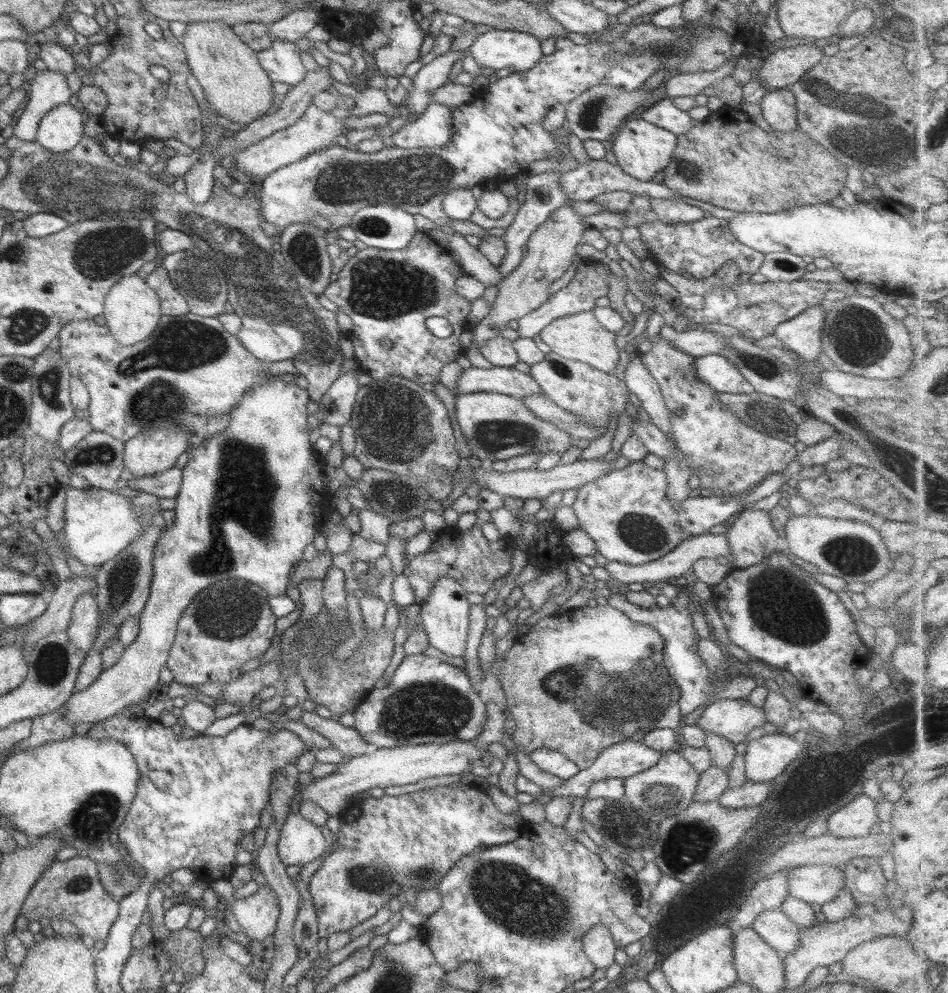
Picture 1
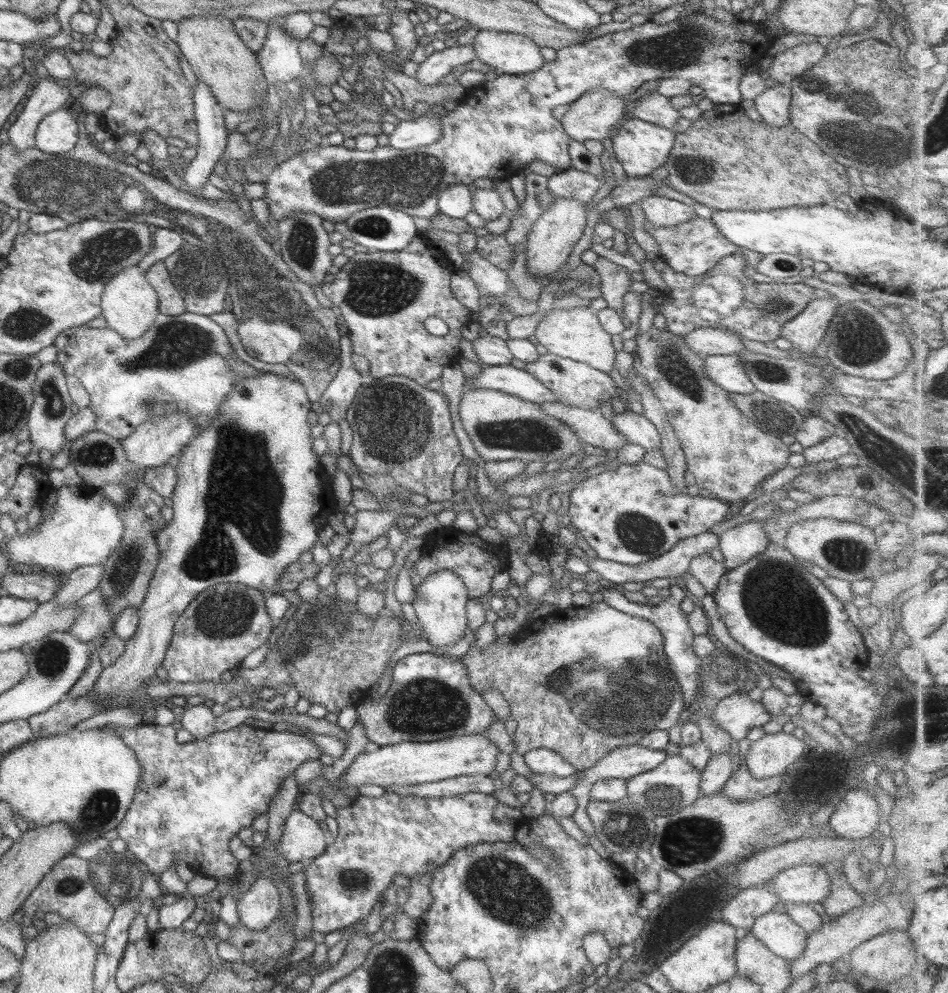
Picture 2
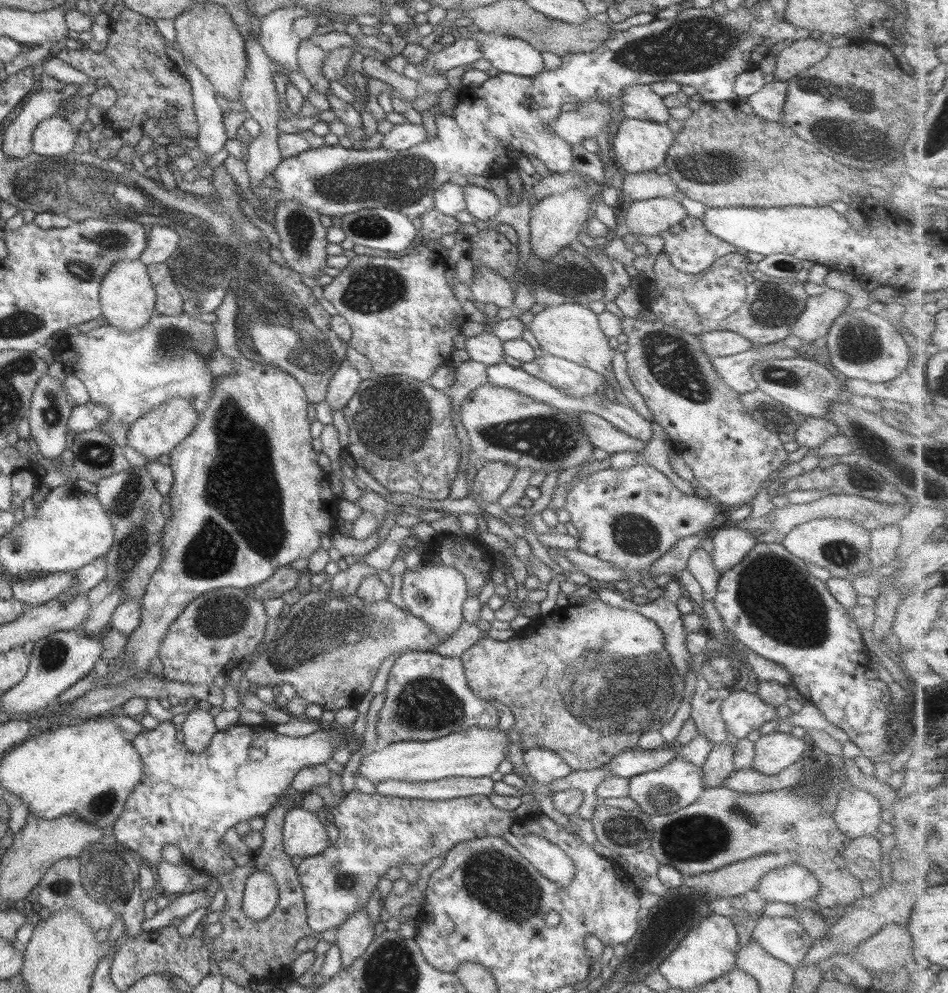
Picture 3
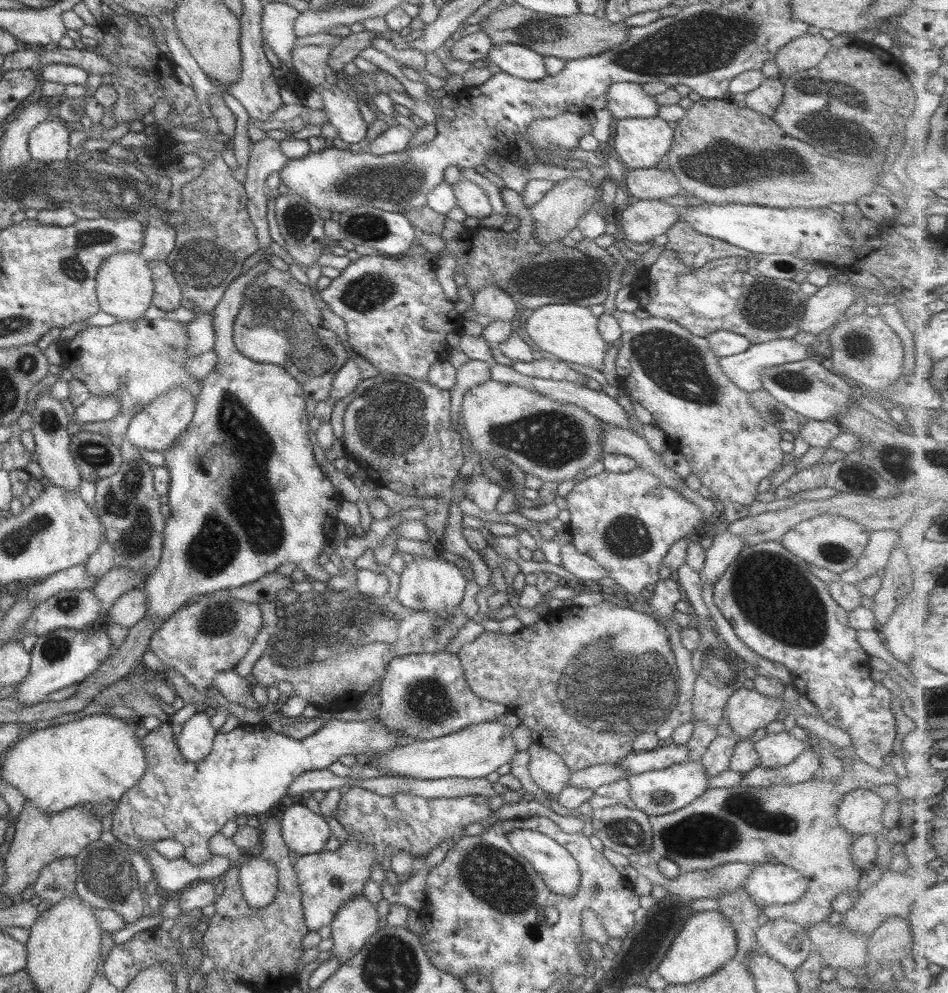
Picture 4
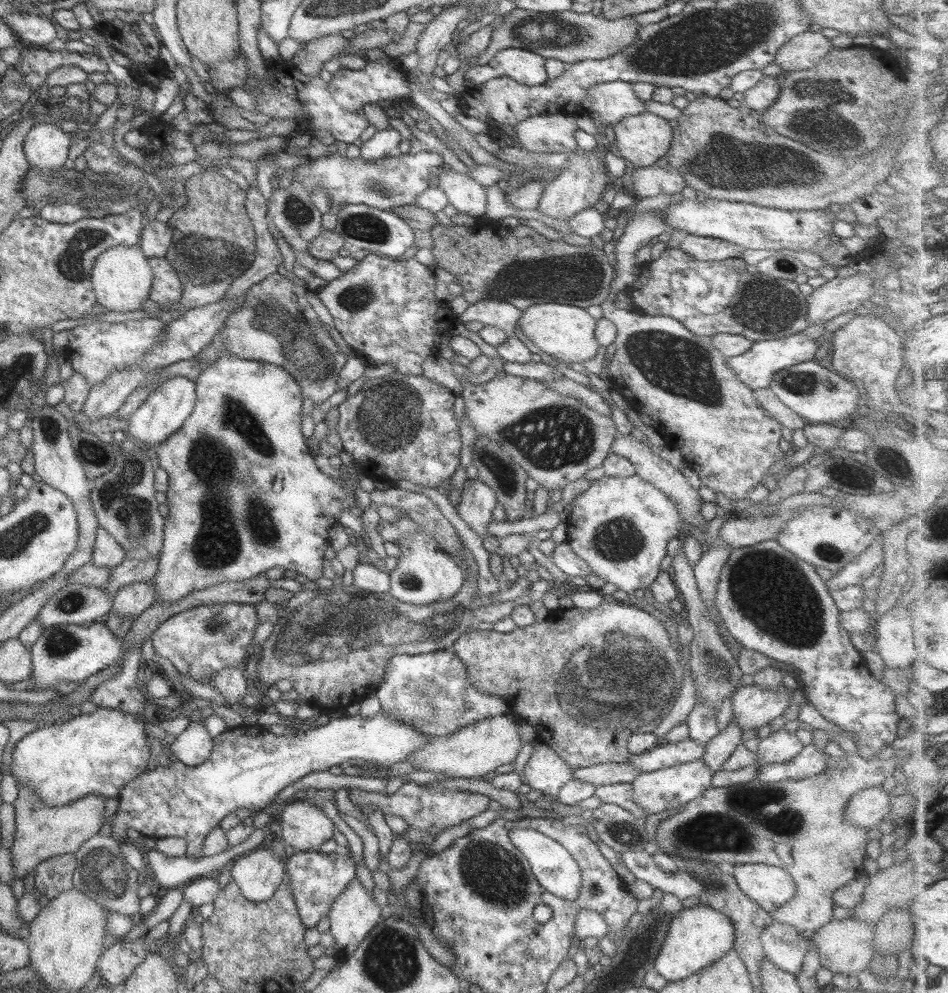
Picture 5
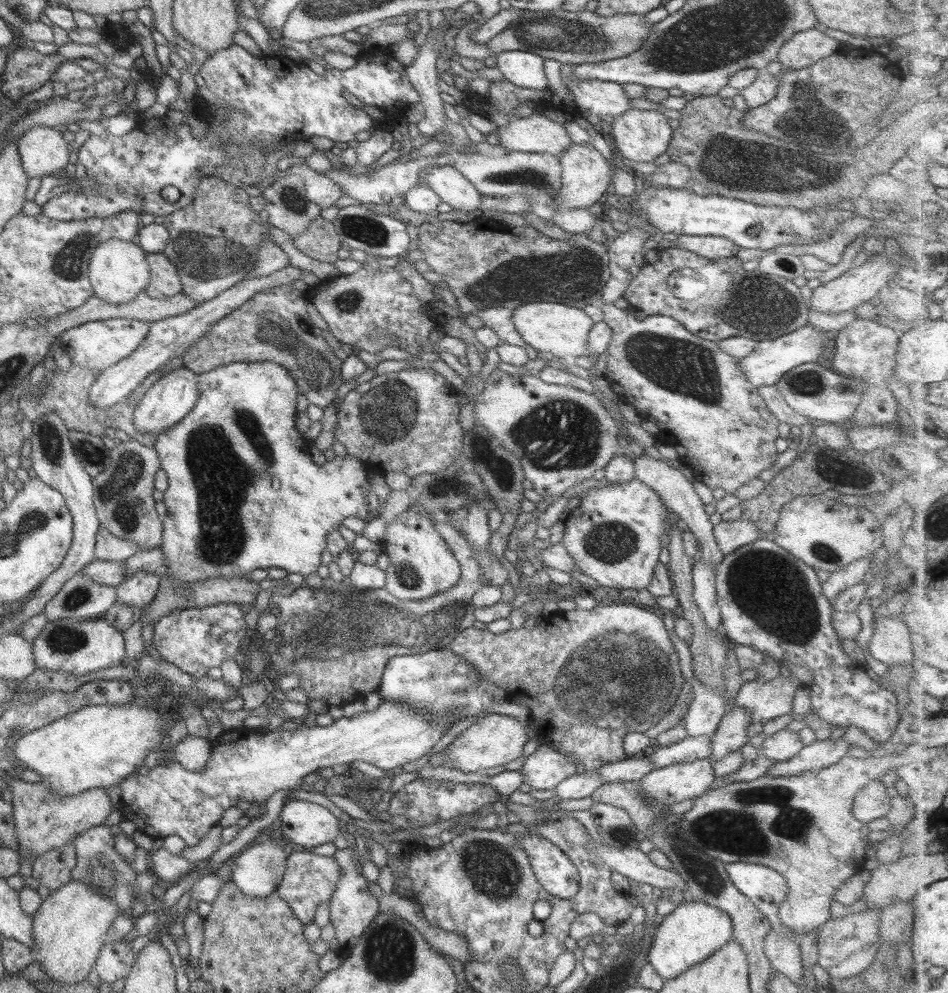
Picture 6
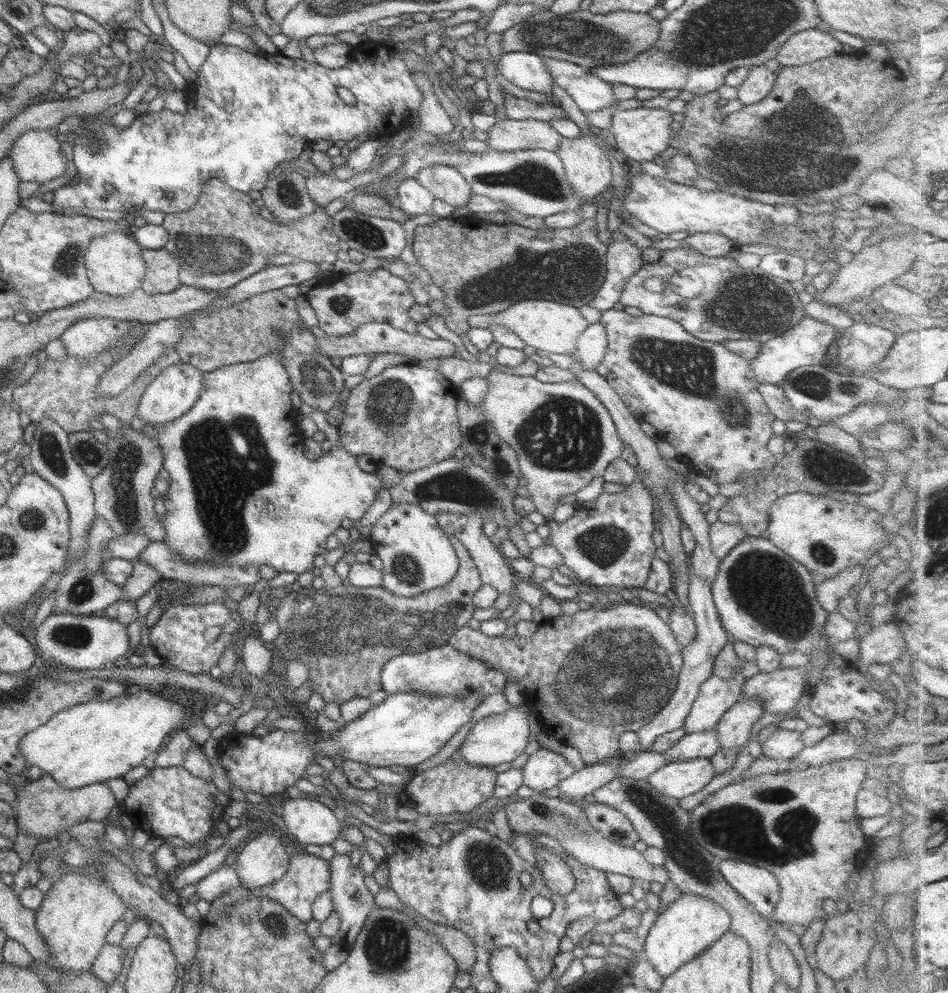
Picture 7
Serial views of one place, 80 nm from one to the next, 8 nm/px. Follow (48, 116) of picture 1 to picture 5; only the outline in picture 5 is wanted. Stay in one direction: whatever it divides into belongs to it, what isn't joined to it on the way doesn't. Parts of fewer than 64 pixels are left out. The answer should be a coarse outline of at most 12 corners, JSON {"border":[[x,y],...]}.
{"border":[[36,122],[22,149],[29,170],[69,165],[67,127]]}

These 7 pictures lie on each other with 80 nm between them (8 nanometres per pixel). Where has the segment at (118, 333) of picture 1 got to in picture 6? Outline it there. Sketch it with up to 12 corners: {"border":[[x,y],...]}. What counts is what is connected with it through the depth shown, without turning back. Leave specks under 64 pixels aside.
{"border":[[109,239],[87,263],[93,295],[125,305],[149,279],[135,242]]}

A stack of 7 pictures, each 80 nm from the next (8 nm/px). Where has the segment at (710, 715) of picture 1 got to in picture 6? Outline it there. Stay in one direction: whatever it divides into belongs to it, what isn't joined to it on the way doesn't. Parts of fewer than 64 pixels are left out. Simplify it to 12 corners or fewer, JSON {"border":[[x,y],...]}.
{"border":[[791,674],[743,682],[734,706],[764,726],[791,713]]}

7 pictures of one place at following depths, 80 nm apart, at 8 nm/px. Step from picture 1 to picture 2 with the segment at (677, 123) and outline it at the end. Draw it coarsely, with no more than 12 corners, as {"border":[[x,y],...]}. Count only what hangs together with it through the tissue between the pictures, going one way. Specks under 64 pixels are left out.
{"border":[[650,89],[634,99],[633,118],[673,130],[680,114]]}

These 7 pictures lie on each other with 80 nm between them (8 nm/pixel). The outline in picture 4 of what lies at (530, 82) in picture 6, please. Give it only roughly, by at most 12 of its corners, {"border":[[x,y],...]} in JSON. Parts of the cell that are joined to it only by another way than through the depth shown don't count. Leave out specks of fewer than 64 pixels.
{"border":[[511,42],[489,46],[492,69],[528,81],[546,75],[543,56]]}

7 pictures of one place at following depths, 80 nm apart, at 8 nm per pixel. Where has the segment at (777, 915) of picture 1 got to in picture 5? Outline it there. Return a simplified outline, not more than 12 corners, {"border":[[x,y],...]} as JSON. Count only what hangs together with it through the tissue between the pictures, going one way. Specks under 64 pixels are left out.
{"border":[[773,922],[761,930],[765,959],[798,973],[808,938],[791,925]]}

